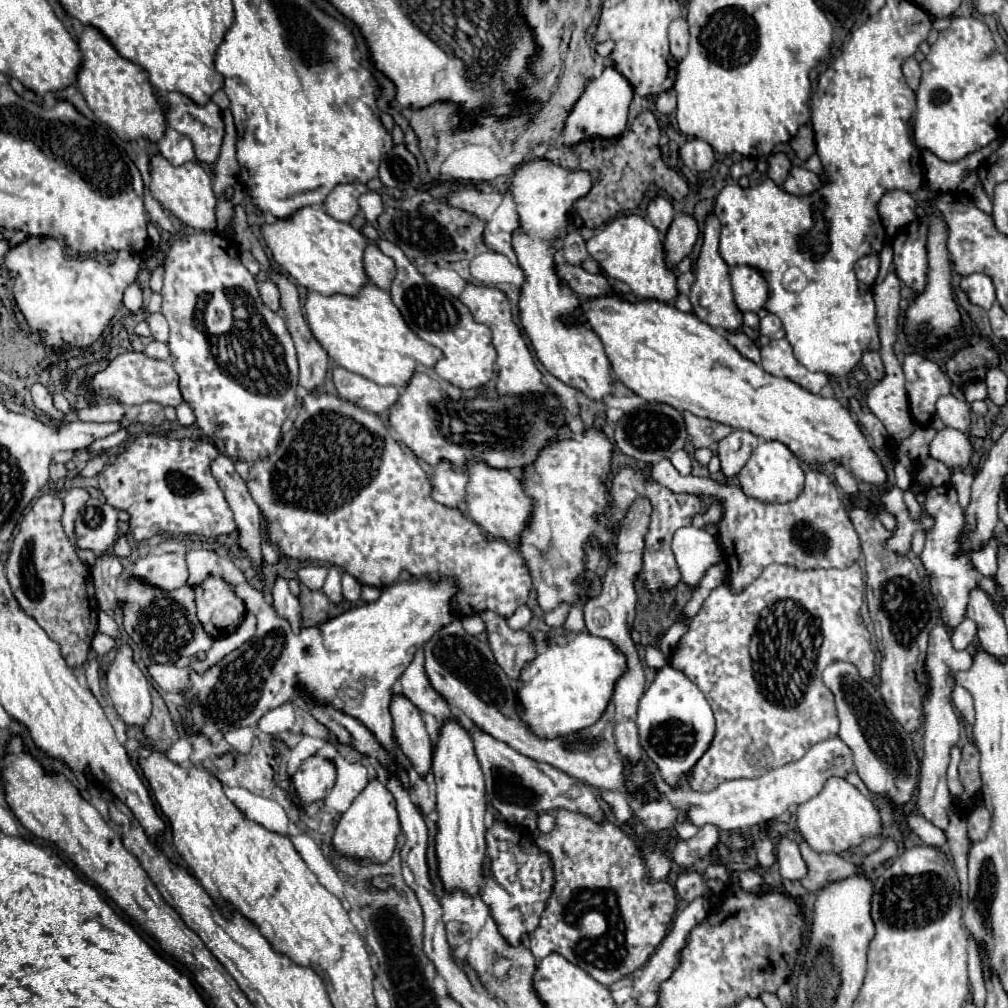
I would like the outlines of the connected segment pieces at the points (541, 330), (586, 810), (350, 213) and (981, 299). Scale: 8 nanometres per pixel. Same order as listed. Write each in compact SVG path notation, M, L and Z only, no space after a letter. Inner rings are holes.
M531 161L513 173L513 199L519 209L521 227L513 233L513 249L527 277L521 287L519 317L531 345L545 369L565 385L579 389L591 401L603 401L615 389L611 363L603 351L601 339L589 325L565 325L563 313L581 313L579 299L565 287L553 271L551 241L559 237L559 229L569 223L573 203L587 195L595 181L593 173L567 171L549 161Z
M471 727L469 735L475 743L475 753L479 759L479 765L485 773L485 787L487 787L487 799L489 803L503 815L503 819L511 825L521 823L527 815L531 813L541 813L541 811L551 811L551 809L569 809L577 811L583 815L589 815L597 821L603 819L603 809L589 789L589 785L581 783L561 769L549 765L549 763L539 763L531 757L521 755L519 751L511 749L507 743L491 737L489 733L481 731L479 727ZM575 785L575 793L569 793L569 789Z
M345 183L345 185L337 185L325 199L323 209L335 217L337 221L345 221L349 223L357 213L359 213L359 203L357 197L361 193L367 193L369 189L361 183Z
M973 273L961 279L961 289L967 293L971 303L983 307L985 311L995 303L995 287L993 281L983 273Z

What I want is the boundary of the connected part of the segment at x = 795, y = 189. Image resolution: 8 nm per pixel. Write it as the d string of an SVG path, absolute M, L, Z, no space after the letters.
M793 167L783 189L793 195L809 195L809 193L821 189L821 185L823 183L821 183L819 175L815 175L813 171L807 171L803 167Z

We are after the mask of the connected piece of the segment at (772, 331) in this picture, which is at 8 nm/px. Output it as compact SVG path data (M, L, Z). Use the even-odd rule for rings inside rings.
M769 313L767 317L761 319L761 335L767 335L769 339L783 339L785 337L785 331L783 331L783 325L781 325L781 319L773 313Z

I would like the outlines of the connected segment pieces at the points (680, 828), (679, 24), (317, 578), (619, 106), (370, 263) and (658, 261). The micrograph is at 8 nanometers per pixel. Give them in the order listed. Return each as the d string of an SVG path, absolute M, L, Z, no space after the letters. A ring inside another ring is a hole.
M679 815L675 829L677 829L677 835L679 835L681 839L689 839L689 837L693 837L693 835L699 831L699 827L695 827L693 823L687 823L683 815Z
M683 17L675 19L669 27L669 43L671 43L671 55L681 61L687 53L687 45L689 45L689 29L687 29L687 21Z
M305 565L297 571L297 575L299 575L299 581L305 583L309 589L321 589L323 581L325 581L325 575L327 575L327 567Z
M605 67L597 79L591 79L587 83L585 91L575 101L571 113L567 115L563 127L563 145L571 147L587 139L619 137L627 127L631 97L633 97L631 83L615 67Z
M375 243L367 245L365 249L365 273L369 277L371 283L375 283L379 289L389 289L391 281L393 281L393 275L395 275L395 263L391 257L383 255L379 251L379 247Z
M639 215L617 217L597 235L587 239L587 251L601 265L607 277L619 279L631 287L631 293L641 299L657 299L671 303L677 299L677 275L665 263L665 249L659 231Z

